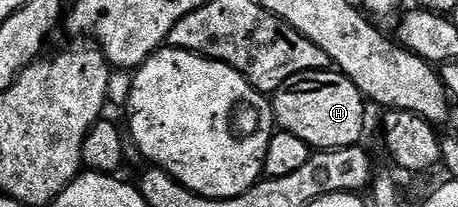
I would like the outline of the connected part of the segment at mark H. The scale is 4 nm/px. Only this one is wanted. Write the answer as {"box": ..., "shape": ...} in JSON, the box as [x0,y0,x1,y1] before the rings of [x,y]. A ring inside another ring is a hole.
{"box":[271,69,365,151],"shape":[[[335,69],[303,71],[291,75],[271,96],[274,123],[281,131],[302,137],[306,145],[322,151],[354,147],[364,135],[365,95],[346,76]]]}

